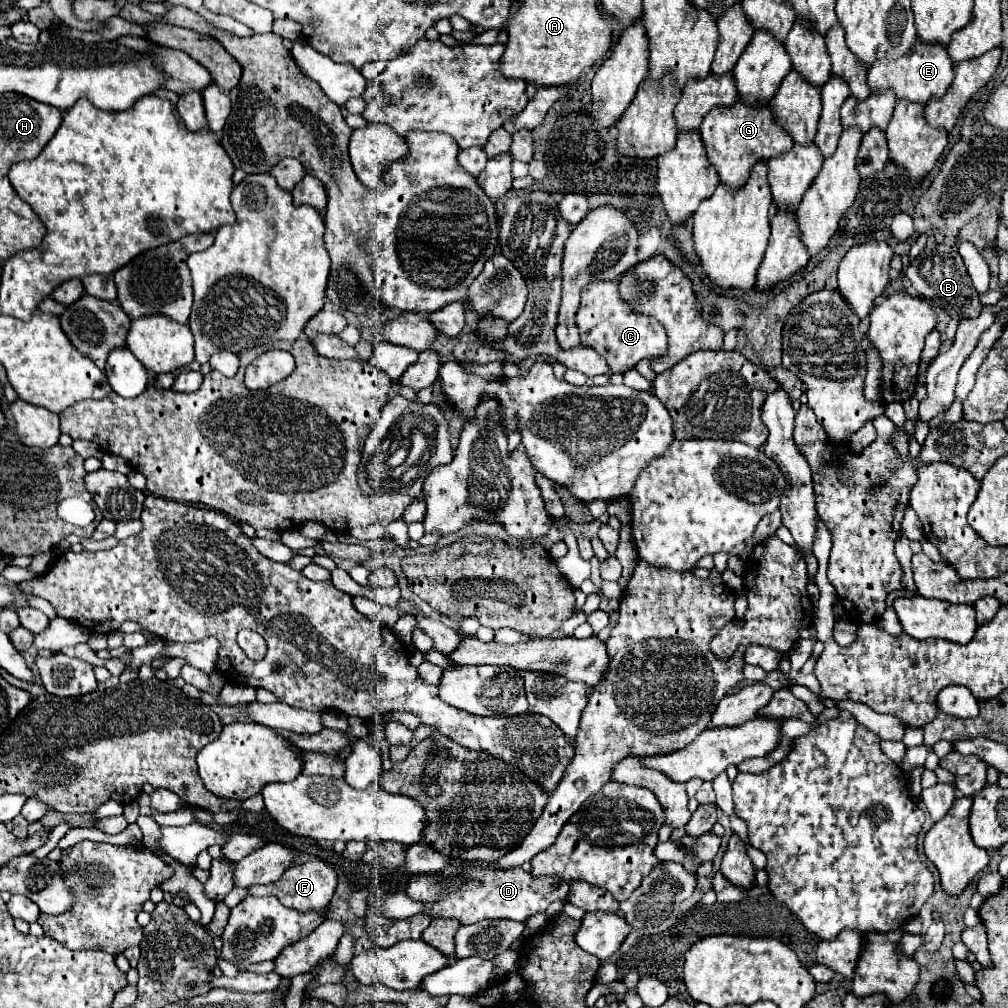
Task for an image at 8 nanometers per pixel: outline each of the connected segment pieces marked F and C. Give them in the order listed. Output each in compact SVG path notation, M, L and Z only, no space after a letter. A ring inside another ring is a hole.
M310 860L306 864L300 864L300 866L290 866L282 878L278 882L272 882L272 884L266 884L266 886L250 886L248 892L252 896L260 896L260 892L266 892L266 894L272 894L276 896L284 906L290 906L298 912L324 912L330 904L330 898L334 894L334 888L336 888L336 872L332 866L328 866L326 862L322 860Z
M600 280L592 282L590 286L586 286L586 290L582 290L576 324L582 336L582 344L600 352L614 372L626 372L644 358L656 358L664 354L668 342L664 328L654 318L634 314L632 308L622 302L616 290L616 282Z

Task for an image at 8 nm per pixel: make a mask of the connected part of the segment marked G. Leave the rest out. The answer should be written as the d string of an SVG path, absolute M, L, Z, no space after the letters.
M742 100L734 106L726 106L726 110L722 110L722 106L710 110L710 114L706 114L706 118L702 120L700 134L710 164L718 170L720 180L730 184L732 188L738 188L746 182L750 168L758 160L768 160L794 146L794 142L790 142L790 134L786 134L786 130L782 130L782 126L774 122L774 114L770 114L770 104L750 106Z

